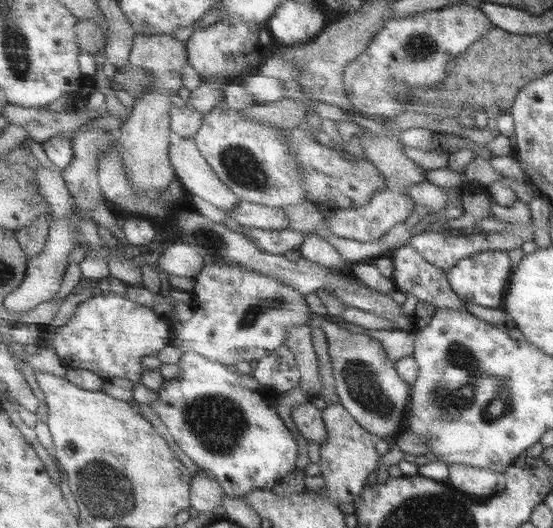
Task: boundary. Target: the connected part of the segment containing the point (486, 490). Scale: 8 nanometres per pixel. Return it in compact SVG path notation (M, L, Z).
M450 463L447 483L454 487L454 490L462 492L475 502L479 502L484 499L495 498L496 488L503 478L504 474L486 467Z

